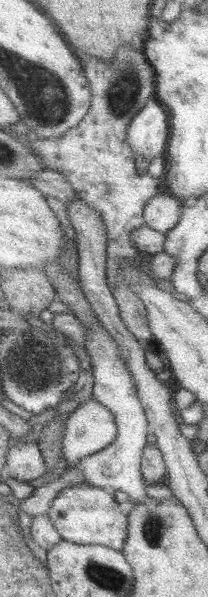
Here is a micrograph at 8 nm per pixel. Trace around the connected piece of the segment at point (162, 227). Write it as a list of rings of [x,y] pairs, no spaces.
[[[160,193],[148,203],[146,222],[151,228],[168,234],[180,224],[185,207],[185,202],[174,193]]]

